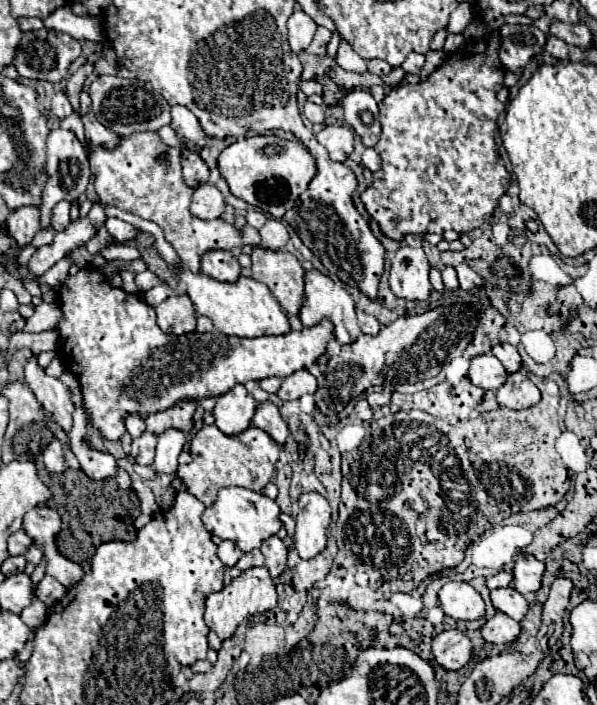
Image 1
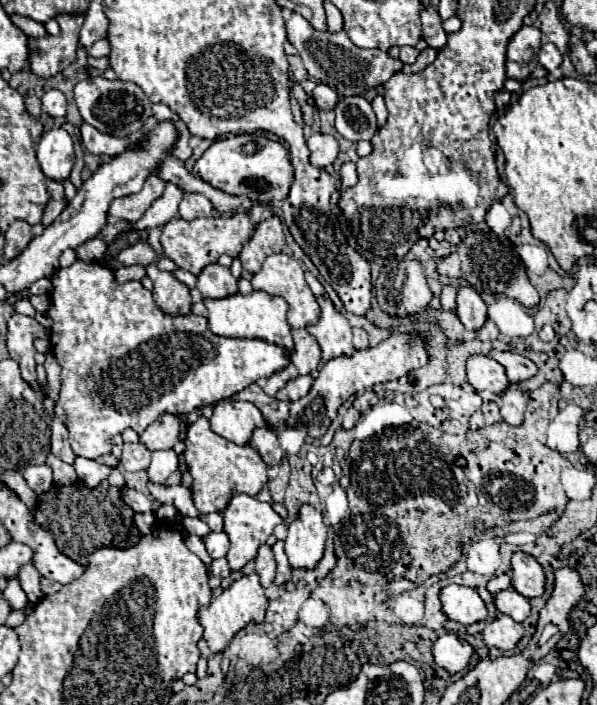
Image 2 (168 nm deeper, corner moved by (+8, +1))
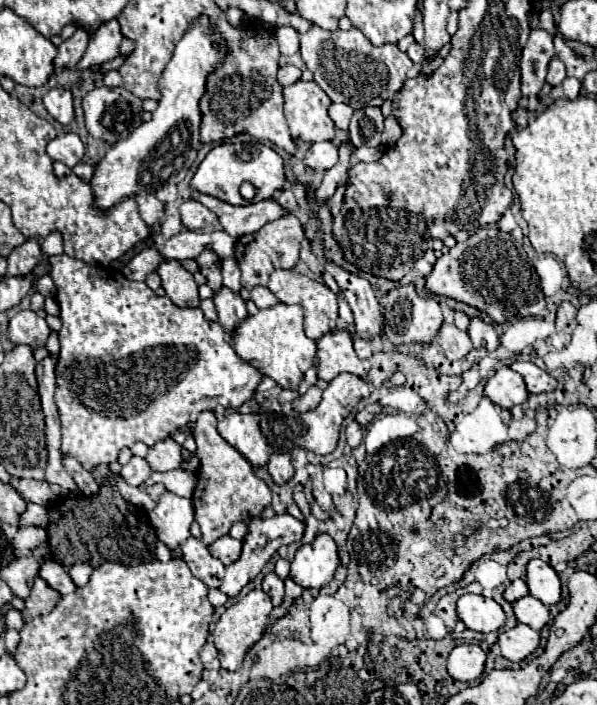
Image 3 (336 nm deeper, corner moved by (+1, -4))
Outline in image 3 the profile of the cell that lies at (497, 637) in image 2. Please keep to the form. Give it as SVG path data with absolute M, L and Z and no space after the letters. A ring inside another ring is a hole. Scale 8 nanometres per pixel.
M519 622L515 628L499 634L501 654L511 662L523 662L527 656L531 656L537 650L539 640L541 640L539 632Z

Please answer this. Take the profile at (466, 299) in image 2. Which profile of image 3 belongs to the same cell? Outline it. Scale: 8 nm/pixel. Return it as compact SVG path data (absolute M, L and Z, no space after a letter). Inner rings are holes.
M473 318L469 326L469 338L473 348L487 348L489 352L499 346L499 336L493 324L485 324L481 318Z

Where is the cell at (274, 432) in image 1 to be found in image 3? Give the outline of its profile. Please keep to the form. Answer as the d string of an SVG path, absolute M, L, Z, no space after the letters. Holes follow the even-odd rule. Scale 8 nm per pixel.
M273 454L271 460L269 460L269 464L267 464L267 470L269 470L273 482L279 484L279 486L283 486L285 482L289 482L293 478L293 474L295 474L295 470L291 466L289 454Z

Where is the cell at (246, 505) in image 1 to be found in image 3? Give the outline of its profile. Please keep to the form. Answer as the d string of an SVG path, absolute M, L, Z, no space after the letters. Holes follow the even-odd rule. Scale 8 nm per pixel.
M281 514L281 516L273 516L269 520L263 518L251 518L249 520L249 534L243 540L243 552L241 558L237 562L233 562L231 566L225 568L225 578L223 584L219 586L219 590L227 596L237 596L251 580L255 580L255 576L265 568L265 564L269 562L269 558L281 548L287 546L291 542L299 542L303 538L305 532L305 522L299 522L297 518L293 518L291 514Z

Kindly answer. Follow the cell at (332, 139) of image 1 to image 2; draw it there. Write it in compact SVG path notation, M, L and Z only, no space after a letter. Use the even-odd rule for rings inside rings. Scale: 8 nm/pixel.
M314 133L308 137L308 147L312 151L310 163L316 167L330 167L338 155L338 141L332 135Z

